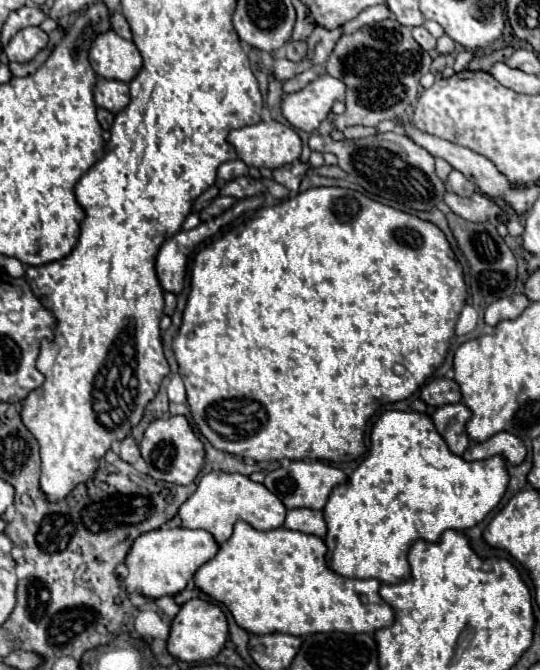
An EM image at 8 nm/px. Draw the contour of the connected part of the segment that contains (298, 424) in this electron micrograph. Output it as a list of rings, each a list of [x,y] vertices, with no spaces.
[[[316,187],[308,189],[294,199],[286,199],[274,207],[264,207],[254,219],[234,227],[220,239],[208,243],[196,253],[190,269],[190,295],[182,315],[182,325],[174,337],[174,355],[184,379],[188,407],[198,431],[218,449],[236,457],[250,457],[254,461],[300,461],[318,459],[328,463],[354,461],[367,448],[364,431],[368,419],[384,403],[408,399],[422,387],[434,371],[442,365],[454,325],[466,303],[466,285],[462,267],[456,263],[454,253],[444,233],[430,221],[422,221],[404,211],[382,205],[366,195],[342,187]]]

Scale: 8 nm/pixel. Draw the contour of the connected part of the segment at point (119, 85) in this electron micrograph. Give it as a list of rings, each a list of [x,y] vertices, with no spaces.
[[[98,79],[94,85],[94,101],[102,109],[118,113],[130,101],[128,83],[116,79]]]

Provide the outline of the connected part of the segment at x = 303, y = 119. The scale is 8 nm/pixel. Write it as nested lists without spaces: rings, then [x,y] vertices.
[[[322,75],[302,91],[286,95],[282,101],[282,113],[290,125],[312,133],[328,117],[332,105],[344,101],[344,93],[346,89],[340,79]]]

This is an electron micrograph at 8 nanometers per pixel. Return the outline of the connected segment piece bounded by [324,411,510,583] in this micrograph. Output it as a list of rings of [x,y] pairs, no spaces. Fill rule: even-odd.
[[[386,411],[372,427],[370,455],[358,465],[344,485],[332,489],[324,507],[324,519],[328,525],[328,533],[324,537],[328,545],[328,567],[338,575],[352,579],[378,579],[382,583],[408,581],[410,565],[406,553],[412,543],[418,539],[436,543],[446,529],[464,531],[478,525],[500,503],[508,481],[510,475],[502,457],[468,463],[454,455],[432,425],[432,417],[428,413]]]

